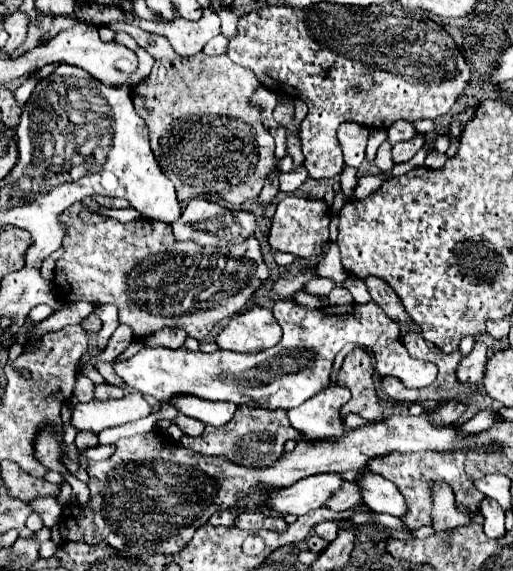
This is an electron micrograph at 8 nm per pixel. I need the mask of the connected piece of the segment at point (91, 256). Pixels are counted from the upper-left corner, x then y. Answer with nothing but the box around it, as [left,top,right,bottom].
[54,202,268,342]

